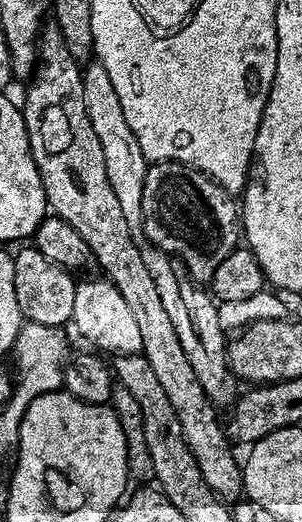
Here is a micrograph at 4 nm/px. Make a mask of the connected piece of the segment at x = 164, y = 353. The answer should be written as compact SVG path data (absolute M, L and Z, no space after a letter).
M59 28L41 29L38 35L38 62L30 81L28 91L24 94L22 109L24 123L30 140L30 148L34 156L34 164L42 176L44 191L48 197L48 205L55 217L66 220L78 228L78 236L86 240L95 265L100 265L103 277L122 292L122 300L126 300L126 308L130 308L134 320L138 324L138 333L142 336L142 353L150 368L154 368L154 376L158 376L158 384L162 384L170 405L178 416L178 424L182 426L182 436L198 462L198 472L202 472L202 480L210 484L210 488L221 500L236 500L242 494L242 466L232 455L233 447L219 418L217 407L206 396L202 384L198 384L198 376L194 376L194 368L190 368L190 360L186 360L186 352L182 352L182 343L178 340L178 332L174 332L174 323L162 305L162 296L158 296L158 287L154 284L154 276L150 276L150 268L142 261L142 252L138 243L130 236L130 228L126 224L126 216L122 216L122 208L118 204L118 196L114 196L114 188L110 188L110 180L106 177L106 159L102 157L102 144L98 144L98 136L90 125L90 116L86 113L86 100L82 96L82 66L70 56L70 48L66 48L66 40L62 40Z

